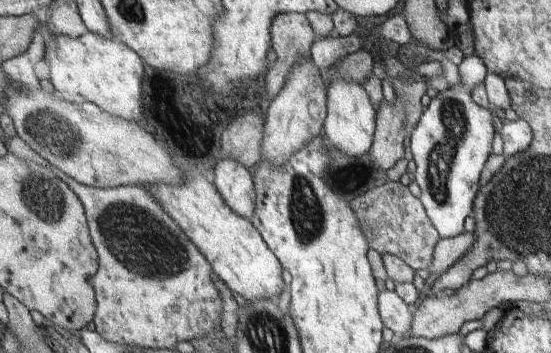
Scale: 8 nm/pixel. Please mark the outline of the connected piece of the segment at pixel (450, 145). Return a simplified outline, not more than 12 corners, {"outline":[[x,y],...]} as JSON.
{"outline":[[466,50],[460,83],[411,132],[420,199],[442,238],[464,232],[494,139],[470,95]]}

